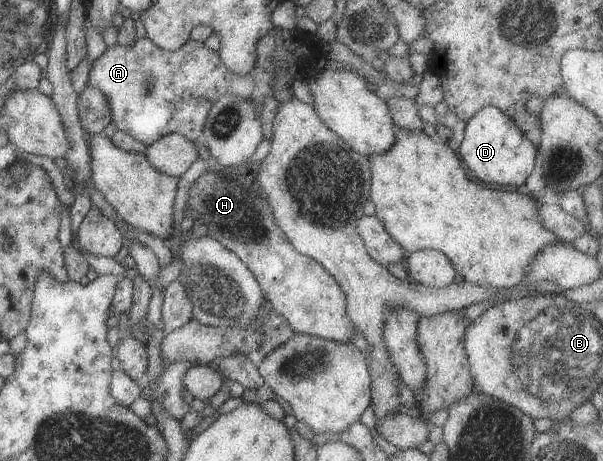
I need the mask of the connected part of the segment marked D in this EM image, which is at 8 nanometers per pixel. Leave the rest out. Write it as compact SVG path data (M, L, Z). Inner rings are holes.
M497 107L482 108L466 123L464 141L458 146L458 156L482 184L521 187L536 166L538 150L522 133L516 122Z

